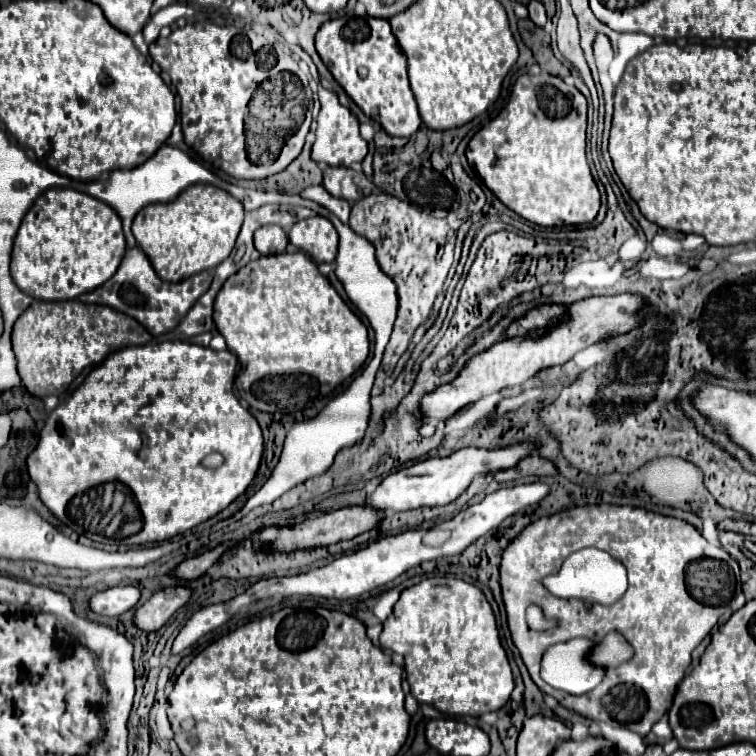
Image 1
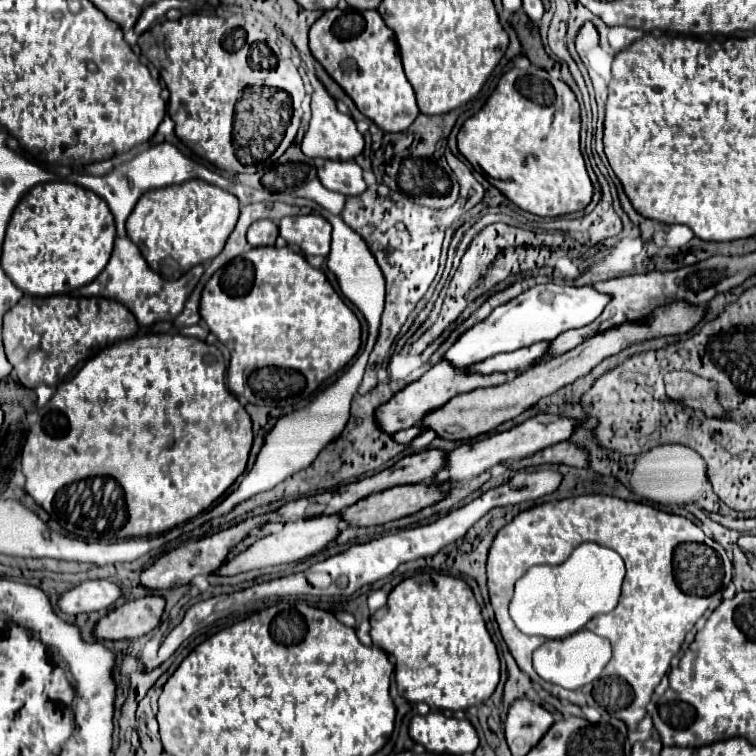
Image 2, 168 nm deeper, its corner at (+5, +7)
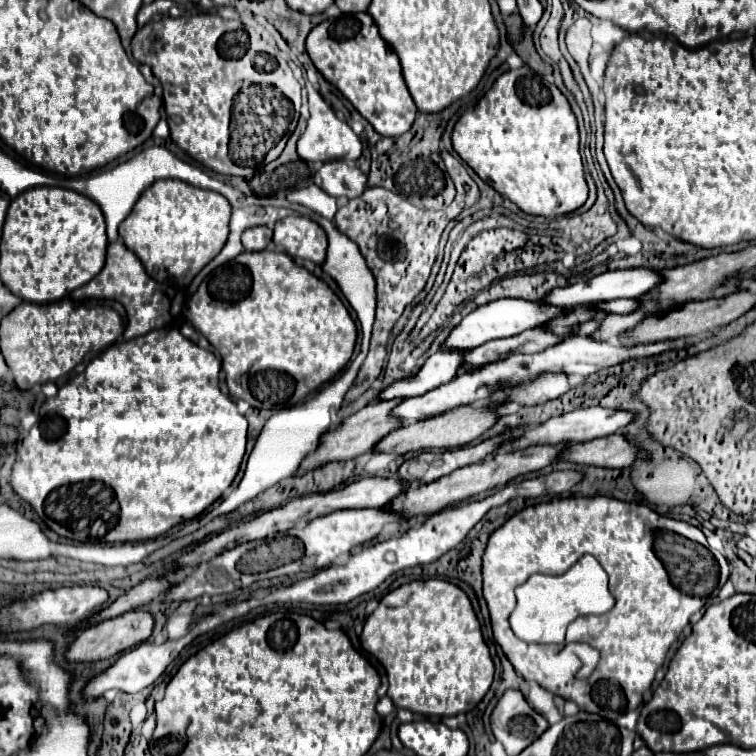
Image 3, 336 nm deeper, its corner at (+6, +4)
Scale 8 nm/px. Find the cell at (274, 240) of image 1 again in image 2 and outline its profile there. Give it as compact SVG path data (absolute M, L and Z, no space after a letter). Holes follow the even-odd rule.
M258 221L250 225L248 231L248 243L252 247L260 247L260 245L274 245L278 237L278 225L270 223L270 221Z

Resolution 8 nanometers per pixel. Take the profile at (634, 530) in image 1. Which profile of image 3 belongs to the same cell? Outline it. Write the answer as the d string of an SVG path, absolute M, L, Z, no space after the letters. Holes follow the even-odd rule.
M569 496L527 506L521 512L513 514L501 528L491 534L483 554L483 596L489 606L493 636L513 668L523 674L525 680L537 682L553 694L559 692L561 698L573 700L575 704L579 704L581 710L595 712L607 720L617 720L621 714L641 706L641 696L651 686L657 668L667 656L667 650L677 640L681 630L689 624L689 618L707 604L717 584L719 564L709 552L707 538L701 530L687 522L659 516L639 502L621 502L607 496ZM585 554L595 556L603 570L609 574L609 590L615 598L613 610L609 610L609 614L577 618L567 628L564 645L521 642L509 626L509 614L515 606L513 590L533 574L563 574ZM569 642L585 642L601 654L597 670L593 670L593 674L585 680L577 680L577 672L582 665L578 657L575 654L562 653L562 649Z

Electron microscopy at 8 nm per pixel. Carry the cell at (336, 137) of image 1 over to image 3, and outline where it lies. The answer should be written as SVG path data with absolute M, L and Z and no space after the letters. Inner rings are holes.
M307 86L307 92L309 92L309 110L311 110L311 118L307 122L307 128L305 132L301 134L299 142L297 142L297 154L303 158L303 160L309 160L309 162L315 162L315 160L321 160L321 162L333 162L333 160L357 160L361 156L361 140L357 138L357 134L349 128L347 122L339 120L335 116L335 112L331 110L331 106L321 98L321 94Z

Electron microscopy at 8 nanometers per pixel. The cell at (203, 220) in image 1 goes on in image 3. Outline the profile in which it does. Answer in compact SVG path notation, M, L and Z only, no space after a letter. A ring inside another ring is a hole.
M157 180L141 194L131 214L119 226L119 236L125 242L125 246L139 256L147 274L153 280L185 290L191 284L191 280L201 272L201 268L221 252L229 234L229 218L231 218L231 206L221 194L195 188L181 180Z

